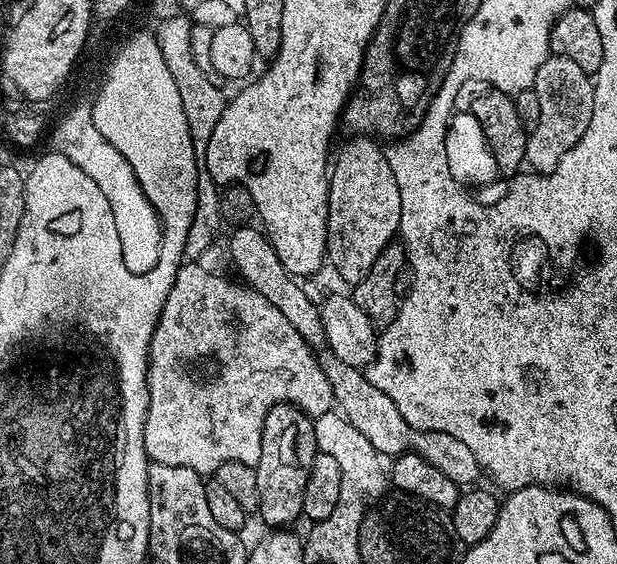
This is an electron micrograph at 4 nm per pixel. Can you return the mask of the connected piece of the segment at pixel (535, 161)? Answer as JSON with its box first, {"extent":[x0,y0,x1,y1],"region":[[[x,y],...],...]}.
{"extent":[525,53,594,173],"region":[[[550,53],[535,72],[532,90],[539,96],[539,124],[529,131],[525,160],[530,171],[551,173],[566,155],[569,148],[578,144],[579,138],[590,123],[594,79],[586,70],[567,60],[567,56]]]}

